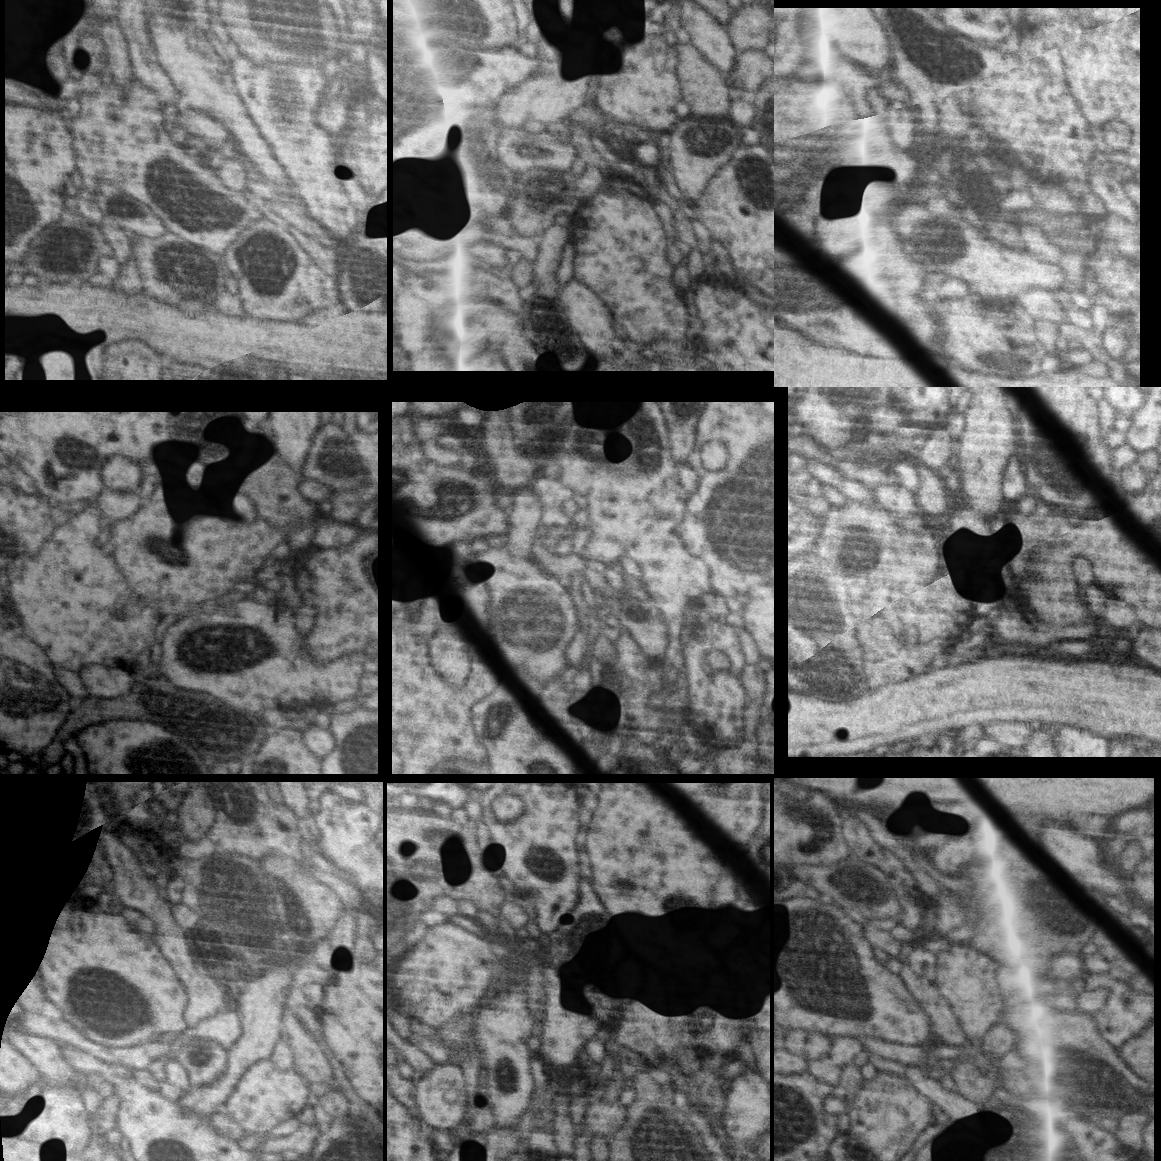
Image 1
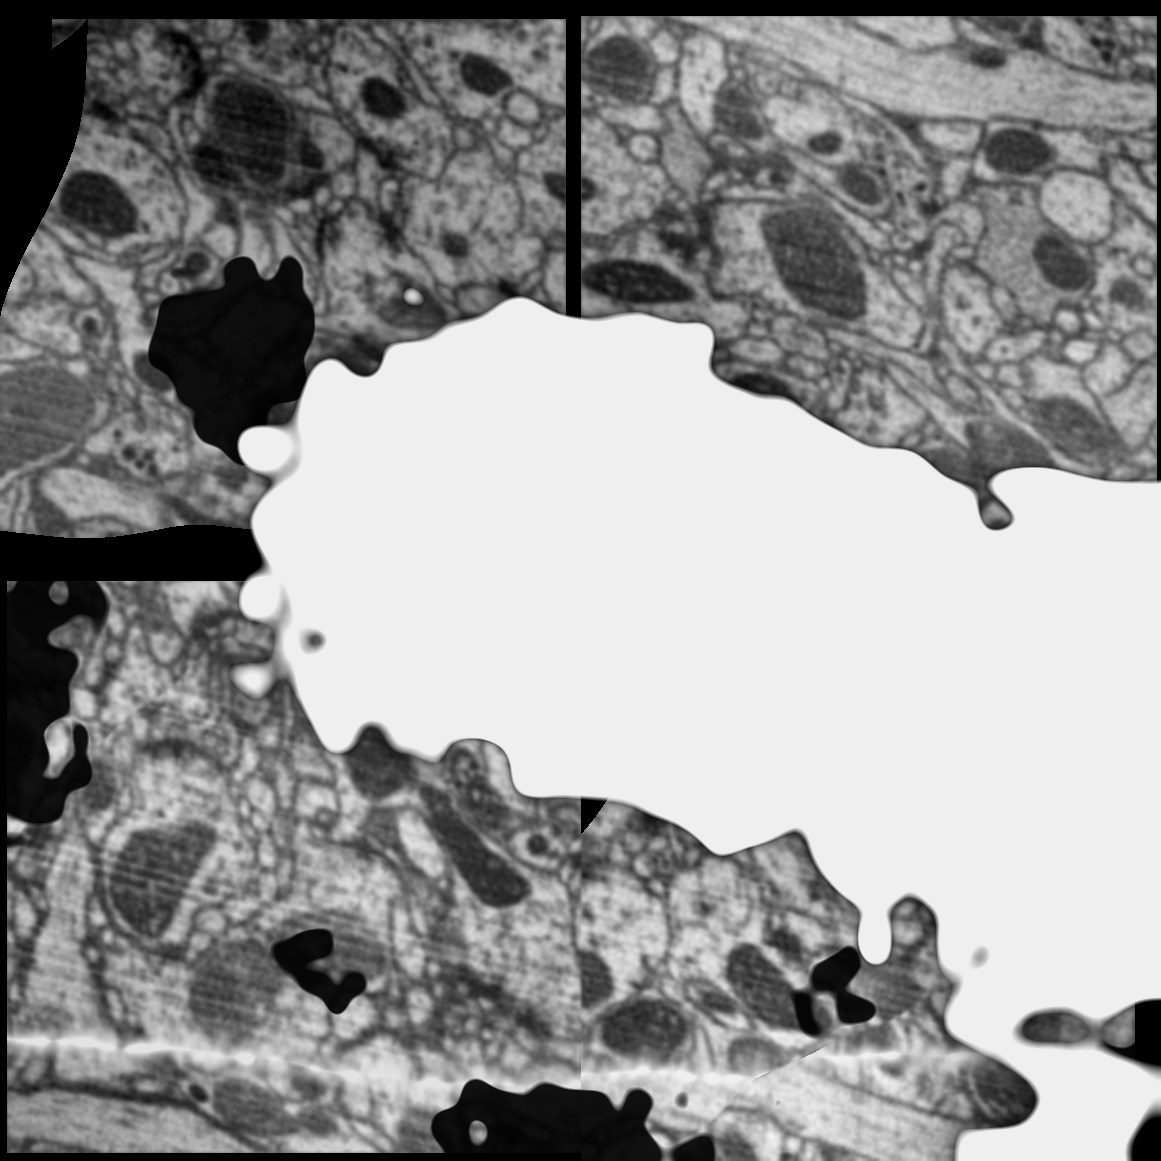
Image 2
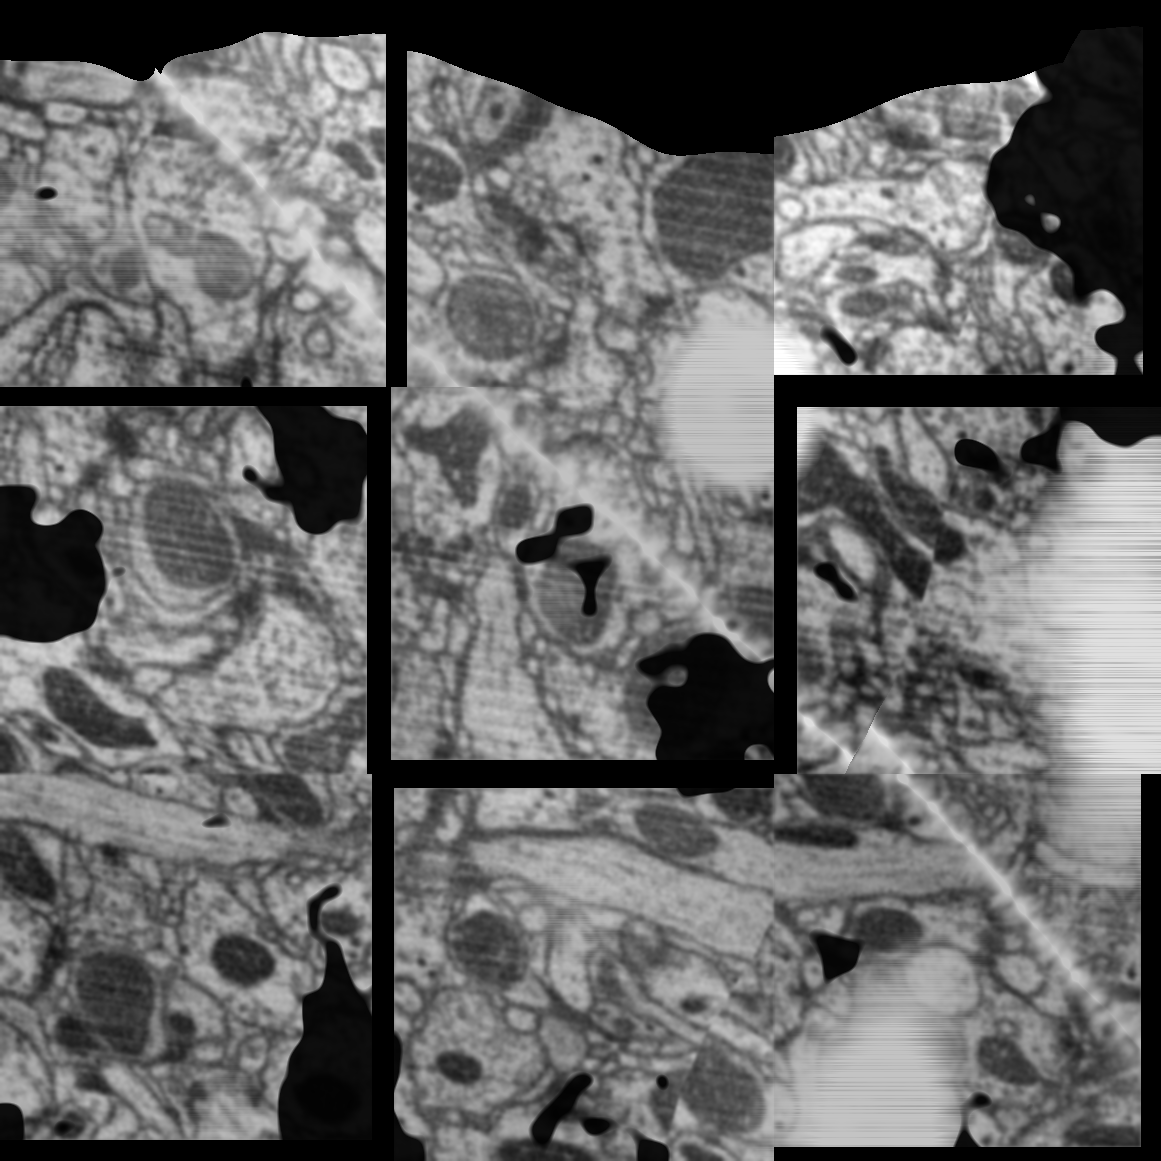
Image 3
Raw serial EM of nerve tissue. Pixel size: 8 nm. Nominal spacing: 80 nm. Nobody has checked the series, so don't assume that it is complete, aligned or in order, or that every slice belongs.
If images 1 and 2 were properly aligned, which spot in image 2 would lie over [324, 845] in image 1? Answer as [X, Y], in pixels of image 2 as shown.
[337, 78]

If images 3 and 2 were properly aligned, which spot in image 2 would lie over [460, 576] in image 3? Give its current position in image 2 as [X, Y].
[33, 862]

